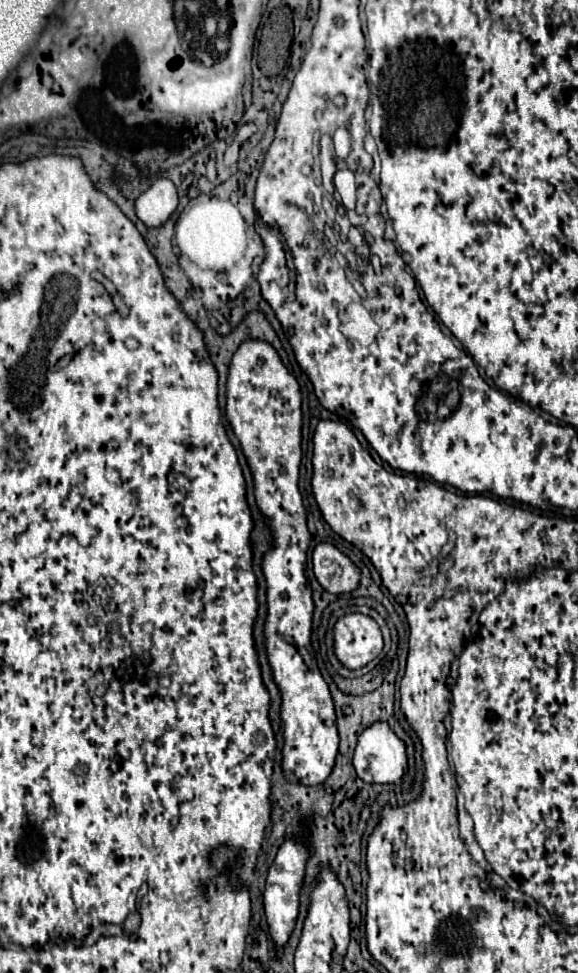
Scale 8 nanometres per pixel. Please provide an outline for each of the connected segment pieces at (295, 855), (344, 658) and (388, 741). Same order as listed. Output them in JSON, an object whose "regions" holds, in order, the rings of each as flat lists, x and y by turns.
{"regions":[[[287,839,273,865,269,867,269,877,267,877,267,887,265,887,265,893,263,893,263,905,265,905,265,915,267,915,267,923,269,923,269,931,271,931,271,937,275,941,277,947,283,947,293,931,293,925,295,925,295,919,297,919,297,897,299,897,299,887,301,887,301,879,303,879,303,869,305,869,305,847]],[[349,613,337,619,333,627,333,651,341,665,355,671,373,661,384,641,375,619,363,613]],[[373,723,358,737,354,768,368,784,401,783,407,769,405,745,387,723]]]}

